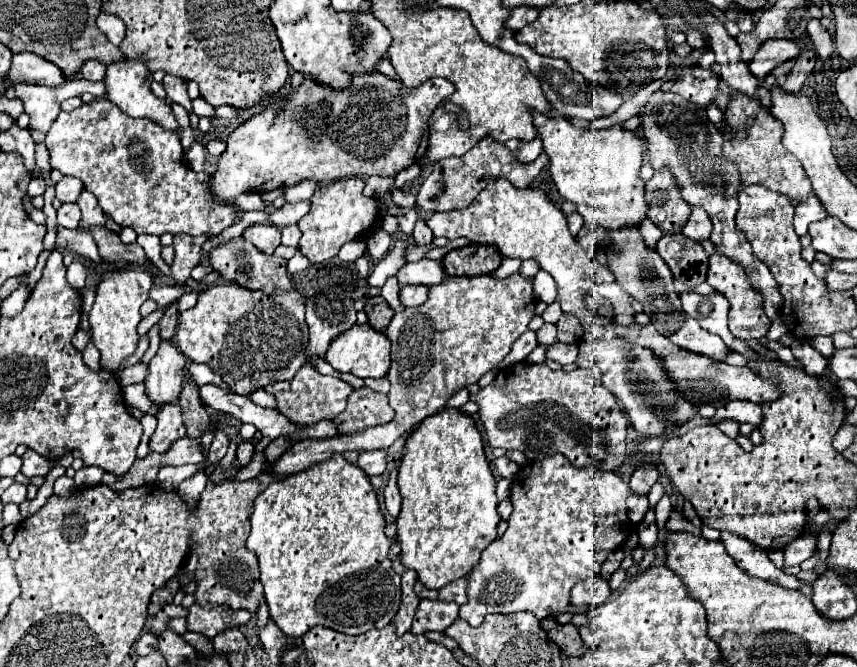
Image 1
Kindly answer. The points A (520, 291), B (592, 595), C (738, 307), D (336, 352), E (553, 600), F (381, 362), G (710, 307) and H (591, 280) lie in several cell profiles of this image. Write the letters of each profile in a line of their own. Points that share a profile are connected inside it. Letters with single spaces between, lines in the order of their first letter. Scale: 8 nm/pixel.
A
B
C
D F
E
G
H

